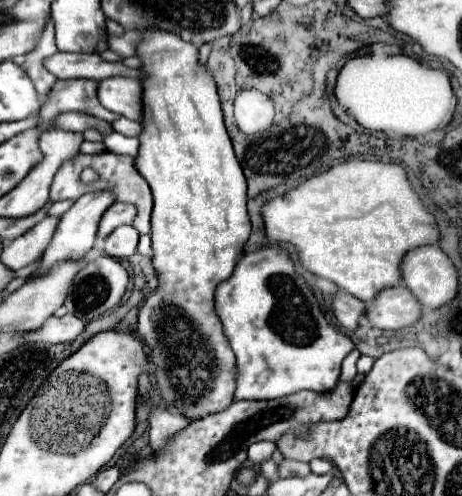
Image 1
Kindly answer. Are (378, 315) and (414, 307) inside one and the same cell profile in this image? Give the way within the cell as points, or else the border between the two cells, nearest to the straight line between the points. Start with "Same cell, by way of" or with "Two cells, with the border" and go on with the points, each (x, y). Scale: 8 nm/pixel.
Same cell, by way of (397, 317)

